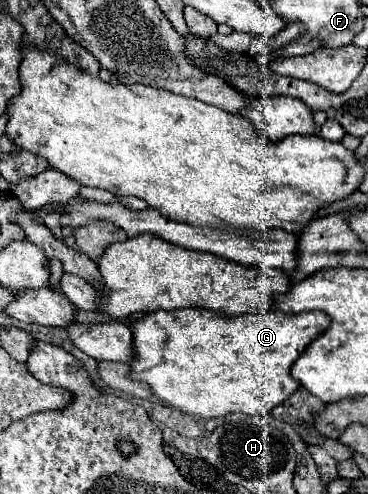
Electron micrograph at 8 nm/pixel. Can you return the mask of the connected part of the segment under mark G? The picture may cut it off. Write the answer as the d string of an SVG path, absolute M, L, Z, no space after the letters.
M206 309L154 311L130 325L134 359L128 363L128 377L136 383L148 385L152 395L156 395L162 403L184 415L202 419L214 419L228 413L264 415L270 413L278 403L286 401L300 387L298 381L292 379L290 367L314 341L314 337L318 337L326 327L328 315L320 311L286 315L278 309L270 309L268 313L246 313L234 317L222 317Z

